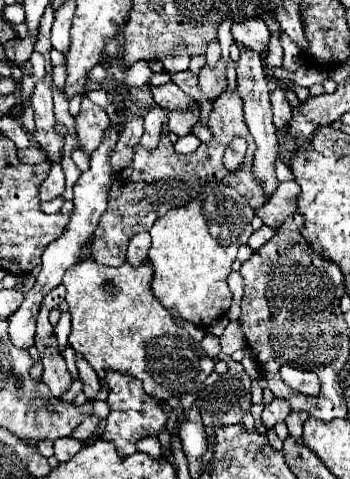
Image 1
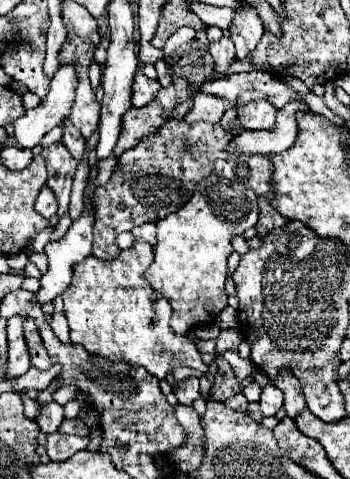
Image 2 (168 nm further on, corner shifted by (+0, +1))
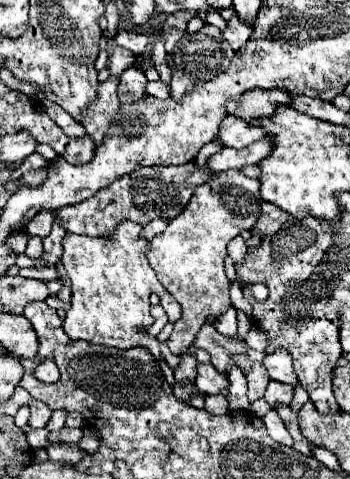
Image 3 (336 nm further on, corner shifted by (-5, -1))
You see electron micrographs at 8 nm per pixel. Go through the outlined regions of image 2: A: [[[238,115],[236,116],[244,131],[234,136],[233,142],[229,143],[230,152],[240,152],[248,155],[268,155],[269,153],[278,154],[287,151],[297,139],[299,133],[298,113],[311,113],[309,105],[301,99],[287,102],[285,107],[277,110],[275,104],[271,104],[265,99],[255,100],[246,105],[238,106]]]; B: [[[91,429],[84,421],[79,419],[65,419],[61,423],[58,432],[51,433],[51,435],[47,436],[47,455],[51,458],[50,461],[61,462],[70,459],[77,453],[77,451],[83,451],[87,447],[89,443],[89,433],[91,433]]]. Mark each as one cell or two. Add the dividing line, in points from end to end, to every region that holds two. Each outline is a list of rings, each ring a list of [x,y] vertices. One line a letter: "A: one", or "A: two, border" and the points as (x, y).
A: two, border (278, 110), (274, 125), (269, 129), (244, 130)
B: two, border (58, 432), (73, 434), (87, 436)

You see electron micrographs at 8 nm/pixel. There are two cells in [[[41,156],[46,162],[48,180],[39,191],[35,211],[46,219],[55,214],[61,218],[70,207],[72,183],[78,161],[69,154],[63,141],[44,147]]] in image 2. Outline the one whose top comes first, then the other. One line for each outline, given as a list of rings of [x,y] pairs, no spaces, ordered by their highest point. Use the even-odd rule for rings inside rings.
[[[63,141],[44,147],[41,153],[46,162],[47,185],[56,195],[59,205],[57,216],[61,218],[70,207],[72,183],[78,167],[78,161],[69,154]]]
[[[47,184],[43,185],[36,199],[35,211],[38,211],[46,219],[49,219],[57,214],[58,208],[59,205],[55,193]]]

